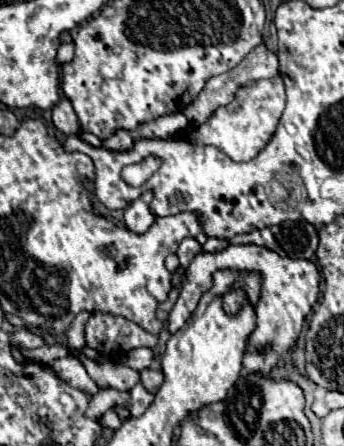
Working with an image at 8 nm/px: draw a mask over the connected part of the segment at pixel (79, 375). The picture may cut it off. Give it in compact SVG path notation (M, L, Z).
M56 359L50 369L54 371L54 375L58 379L66 381L74 389L80 389L80 391L86 391L86 393L96 393L98 391L96 383L88 377L80 359Z

